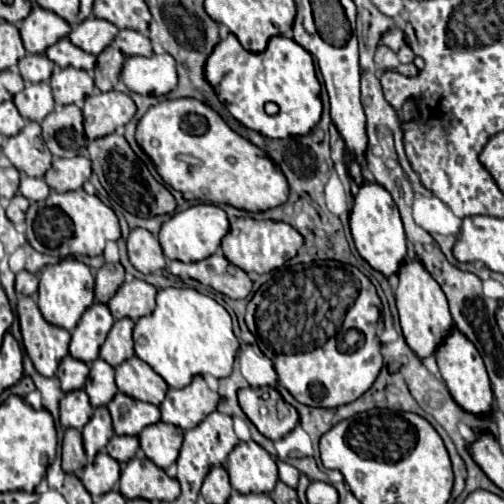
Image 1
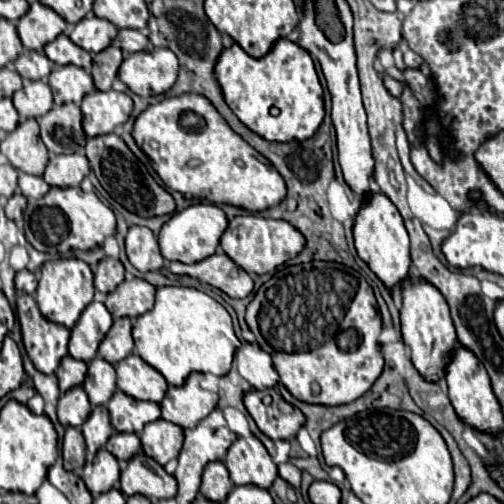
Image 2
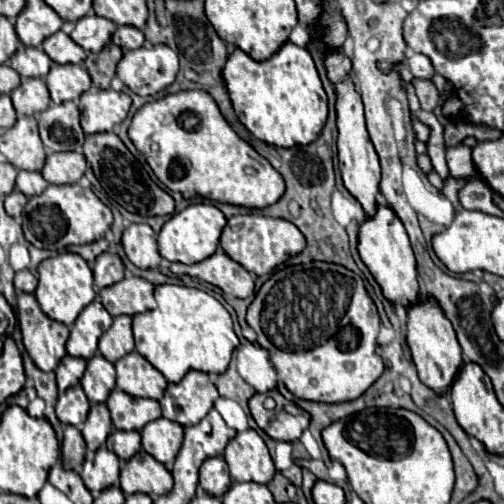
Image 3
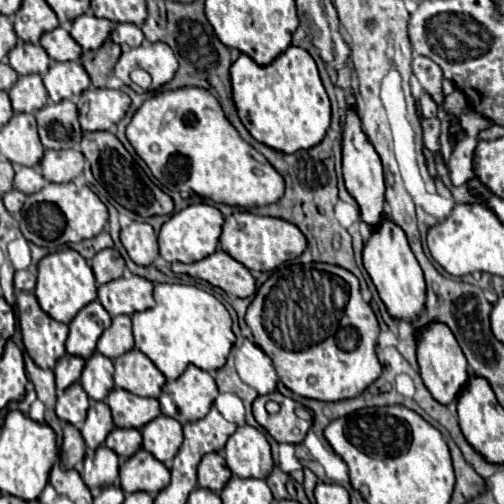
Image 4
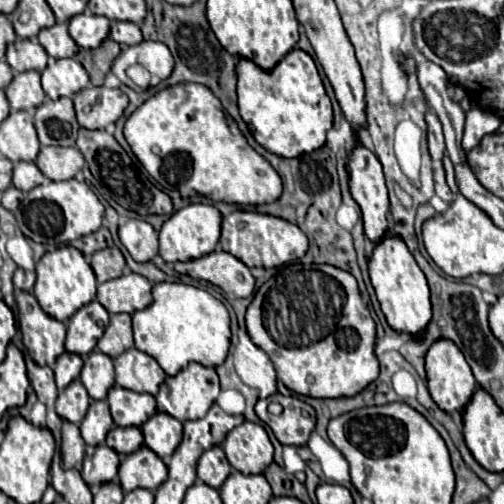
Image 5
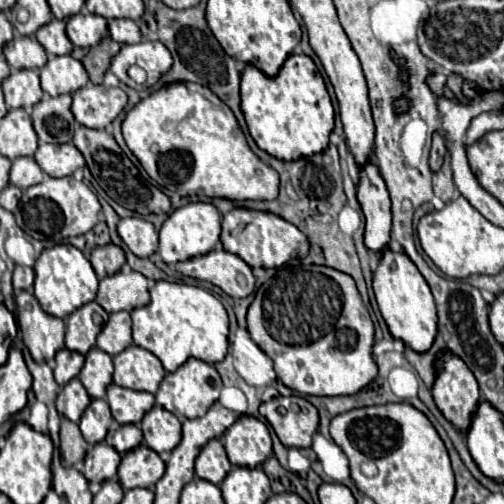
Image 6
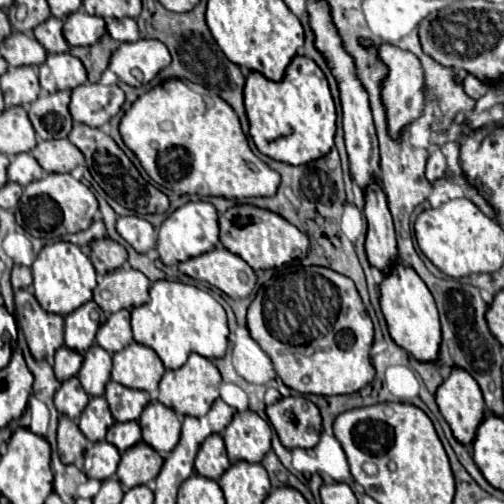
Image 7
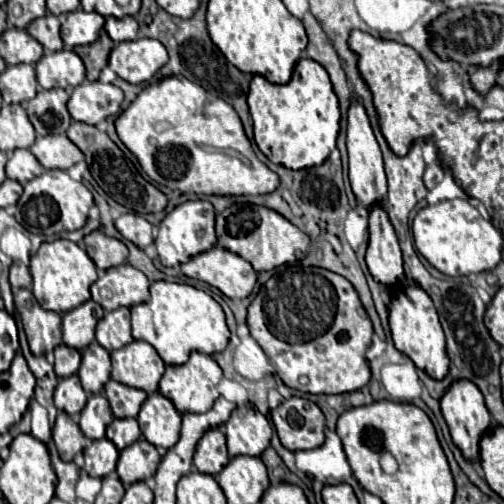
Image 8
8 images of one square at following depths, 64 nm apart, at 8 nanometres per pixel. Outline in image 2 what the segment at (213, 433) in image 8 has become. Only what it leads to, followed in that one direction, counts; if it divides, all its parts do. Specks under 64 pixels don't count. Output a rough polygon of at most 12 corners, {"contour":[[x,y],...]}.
{"contour":[[208,462],[200,492],[224,502],[234,488],[226,466]]}

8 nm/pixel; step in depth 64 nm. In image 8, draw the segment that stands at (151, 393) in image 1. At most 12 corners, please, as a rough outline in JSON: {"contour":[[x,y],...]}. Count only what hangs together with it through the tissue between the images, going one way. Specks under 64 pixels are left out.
{"contour":[[144,340],[112,350],[112,380],[158,390],[164,362]]}

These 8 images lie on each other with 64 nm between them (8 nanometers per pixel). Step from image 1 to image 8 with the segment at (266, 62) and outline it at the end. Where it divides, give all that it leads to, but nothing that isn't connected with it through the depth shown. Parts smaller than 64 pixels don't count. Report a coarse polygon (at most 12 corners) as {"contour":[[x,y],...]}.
{"contour":[[302,58],[288,84],[254,76],[254,140],[290,170],[336,148],[328,72]]}

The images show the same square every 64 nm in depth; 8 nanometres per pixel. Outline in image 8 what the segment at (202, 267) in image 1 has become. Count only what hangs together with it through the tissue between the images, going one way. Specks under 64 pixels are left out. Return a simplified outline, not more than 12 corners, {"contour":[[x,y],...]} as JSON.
{"contour":[[214,246],[182,264],[190,278],[228,298],[256,284],[250,262]]}

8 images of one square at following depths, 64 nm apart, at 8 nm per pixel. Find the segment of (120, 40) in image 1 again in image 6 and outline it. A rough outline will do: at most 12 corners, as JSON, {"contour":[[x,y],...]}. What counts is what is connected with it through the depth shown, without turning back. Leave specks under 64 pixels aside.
{"contour":[[128,18],[110,20],[108,32],[120,44],[142,40],[140,28]]}

